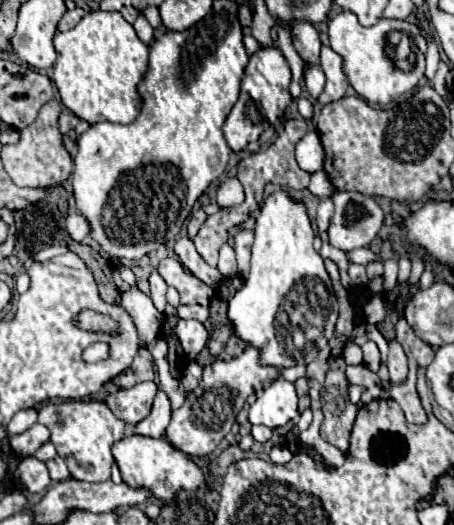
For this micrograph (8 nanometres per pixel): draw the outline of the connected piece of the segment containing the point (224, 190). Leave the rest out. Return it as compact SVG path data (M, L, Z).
M230 177L220 183L218 187L218 205L220 207L234 207L244 201L242 183L236 177Z

